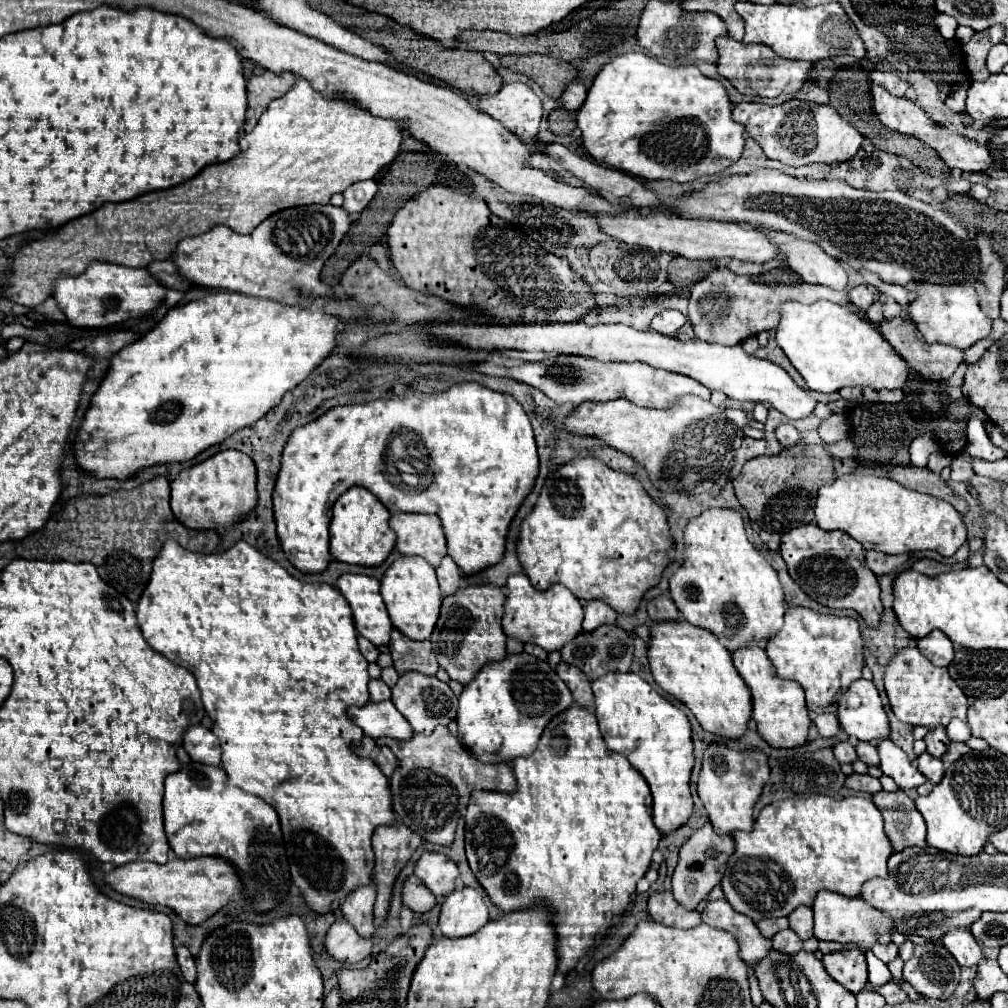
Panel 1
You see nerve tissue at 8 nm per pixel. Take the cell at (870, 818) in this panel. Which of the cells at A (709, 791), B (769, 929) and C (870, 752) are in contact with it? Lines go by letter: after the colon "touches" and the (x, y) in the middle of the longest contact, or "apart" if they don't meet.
A: touches (744, 830)
B: touches (771, 917)
C: apart

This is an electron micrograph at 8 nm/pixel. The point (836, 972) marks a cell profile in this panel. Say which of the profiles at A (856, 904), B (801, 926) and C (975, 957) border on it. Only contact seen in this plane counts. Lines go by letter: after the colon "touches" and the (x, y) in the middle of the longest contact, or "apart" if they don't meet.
A: touches (859, 947)
B: apart
C: apart

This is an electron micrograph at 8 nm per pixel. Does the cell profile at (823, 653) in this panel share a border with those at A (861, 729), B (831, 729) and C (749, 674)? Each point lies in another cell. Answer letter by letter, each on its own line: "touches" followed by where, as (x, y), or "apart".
A: touches (842, 692)
B: touches (822, 712)
C: touches (786, 678)

